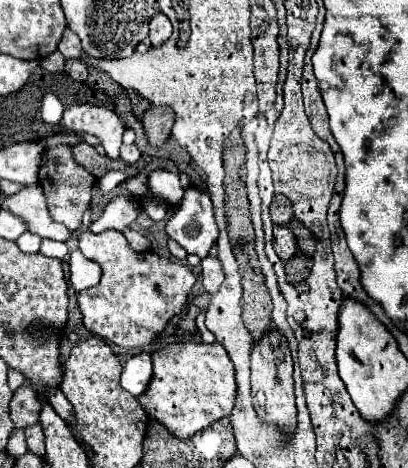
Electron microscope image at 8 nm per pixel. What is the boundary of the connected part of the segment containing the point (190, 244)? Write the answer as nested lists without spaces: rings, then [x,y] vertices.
[[[188,188],[178,210],[168,218],[166,232],[188,254],[206,258],[218,240],[218,226],[210,194],[198,188]]]

